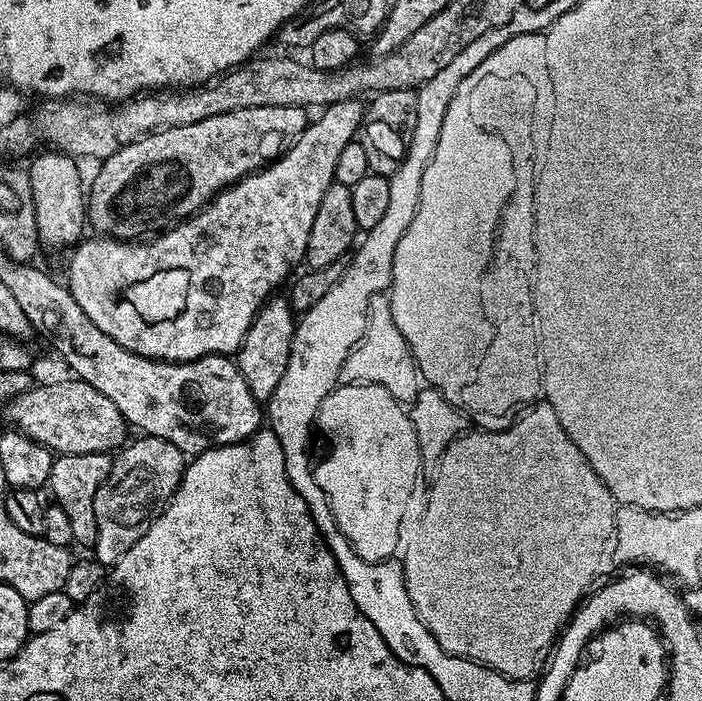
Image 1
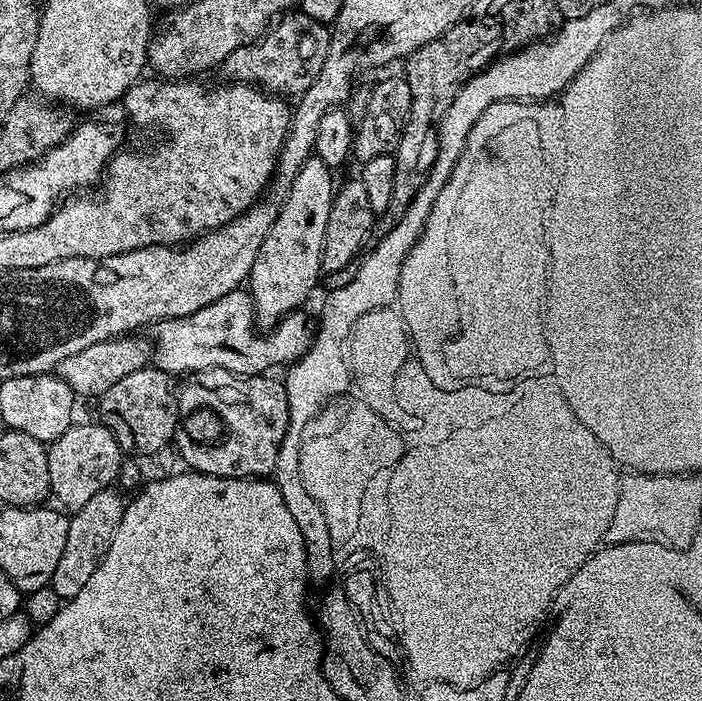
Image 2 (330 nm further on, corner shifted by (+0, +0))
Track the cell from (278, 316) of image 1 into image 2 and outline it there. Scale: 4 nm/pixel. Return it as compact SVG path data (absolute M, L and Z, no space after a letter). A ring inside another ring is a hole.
M312 155L298 170L298 178L290 186L286 194L284 204L280 208L278 218L274 218L274 226L270 226L270 234L266 234L266 242L262 242L262 250L258 250L258 258L254 258L252 273L246 281L247 291L252 294L252 309L256 315L257 329L267 330L275 328L278 321L290 315L291 312L303 309L312 287L317 287L322 276L320 259L322 258L322 242L326 238L326 222L330 218L330 206L332 205L333 169L326 166L319 158Z

